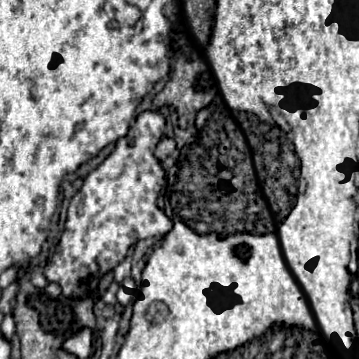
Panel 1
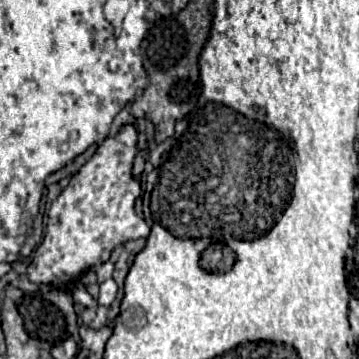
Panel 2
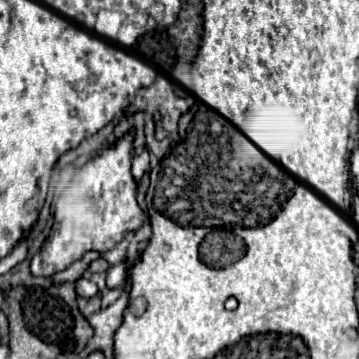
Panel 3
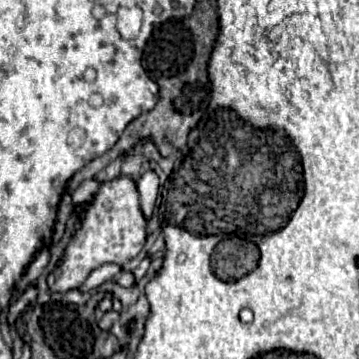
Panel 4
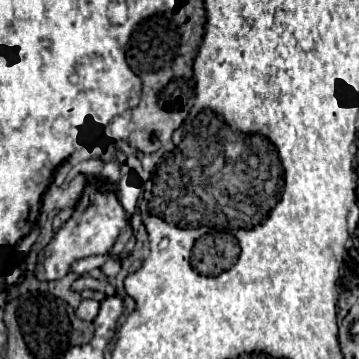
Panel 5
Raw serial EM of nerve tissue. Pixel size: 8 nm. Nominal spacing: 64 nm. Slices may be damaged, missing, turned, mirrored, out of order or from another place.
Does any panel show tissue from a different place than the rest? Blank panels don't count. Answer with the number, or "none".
none

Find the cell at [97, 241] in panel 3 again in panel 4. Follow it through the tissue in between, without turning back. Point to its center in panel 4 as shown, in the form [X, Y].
[113, 229]

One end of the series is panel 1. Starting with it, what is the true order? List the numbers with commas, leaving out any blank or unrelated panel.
1, 2, 3, 4, 5

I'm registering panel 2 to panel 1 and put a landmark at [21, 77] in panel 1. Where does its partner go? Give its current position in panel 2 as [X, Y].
[6, 79]

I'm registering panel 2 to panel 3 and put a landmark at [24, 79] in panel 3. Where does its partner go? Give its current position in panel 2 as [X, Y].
[14, 94]

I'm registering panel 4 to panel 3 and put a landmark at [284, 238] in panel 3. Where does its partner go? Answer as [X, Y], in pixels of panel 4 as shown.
[296, 250]

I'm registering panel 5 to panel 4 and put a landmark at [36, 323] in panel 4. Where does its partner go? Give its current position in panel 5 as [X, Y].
[14, 312]

